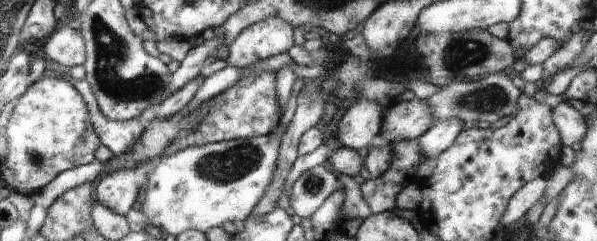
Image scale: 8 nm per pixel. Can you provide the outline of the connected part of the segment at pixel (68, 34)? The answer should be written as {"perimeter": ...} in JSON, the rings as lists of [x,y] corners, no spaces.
{"perimeter":[[[64,22],[44,41],[44,51],[47,58],[61,66],[71,68],[83,65],[86,59],[86,46],[83,35]]]}

